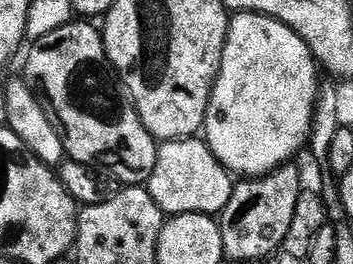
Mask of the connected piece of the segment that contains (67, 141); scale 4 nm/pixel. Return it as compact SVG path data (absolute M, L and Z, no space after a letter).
M71 20L48 36L33 39L31 46L26 54L24 81L36 91L44 116L57 128L65 157L87 164L102 158L112 173L130 177L138 184L149 183L159 143L144 128L134 103L115 81L102 30L86 20Z

